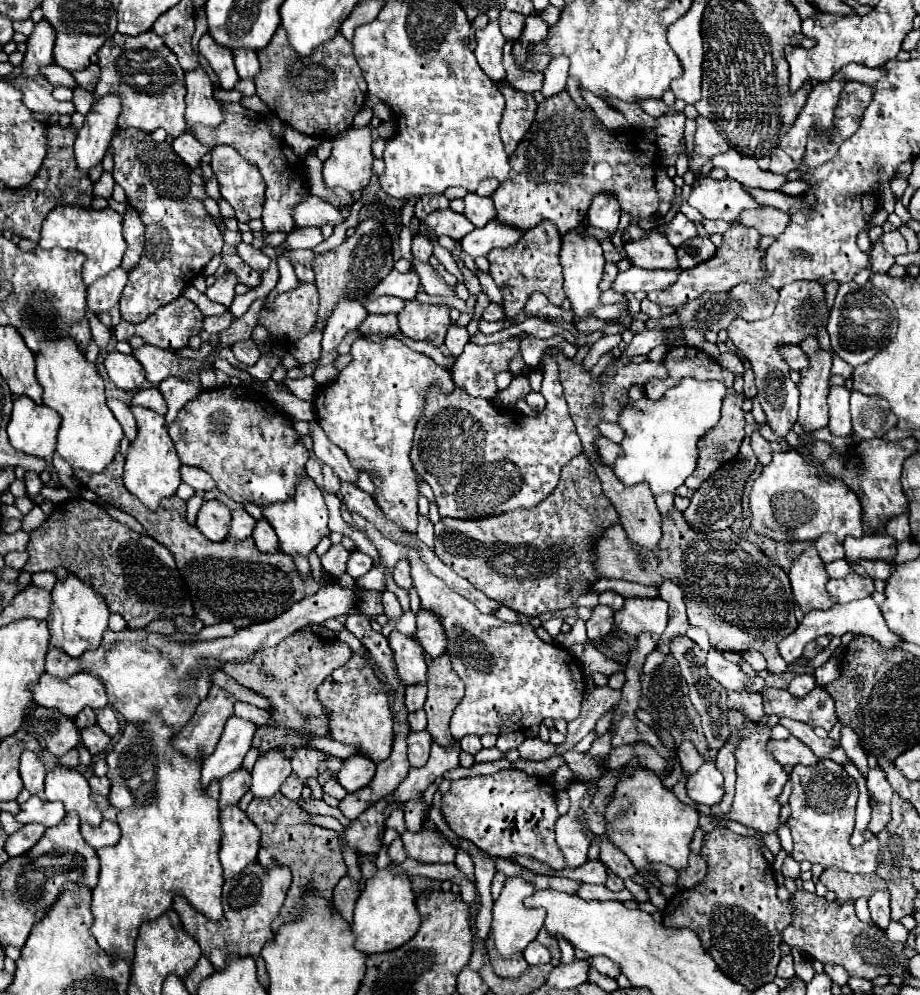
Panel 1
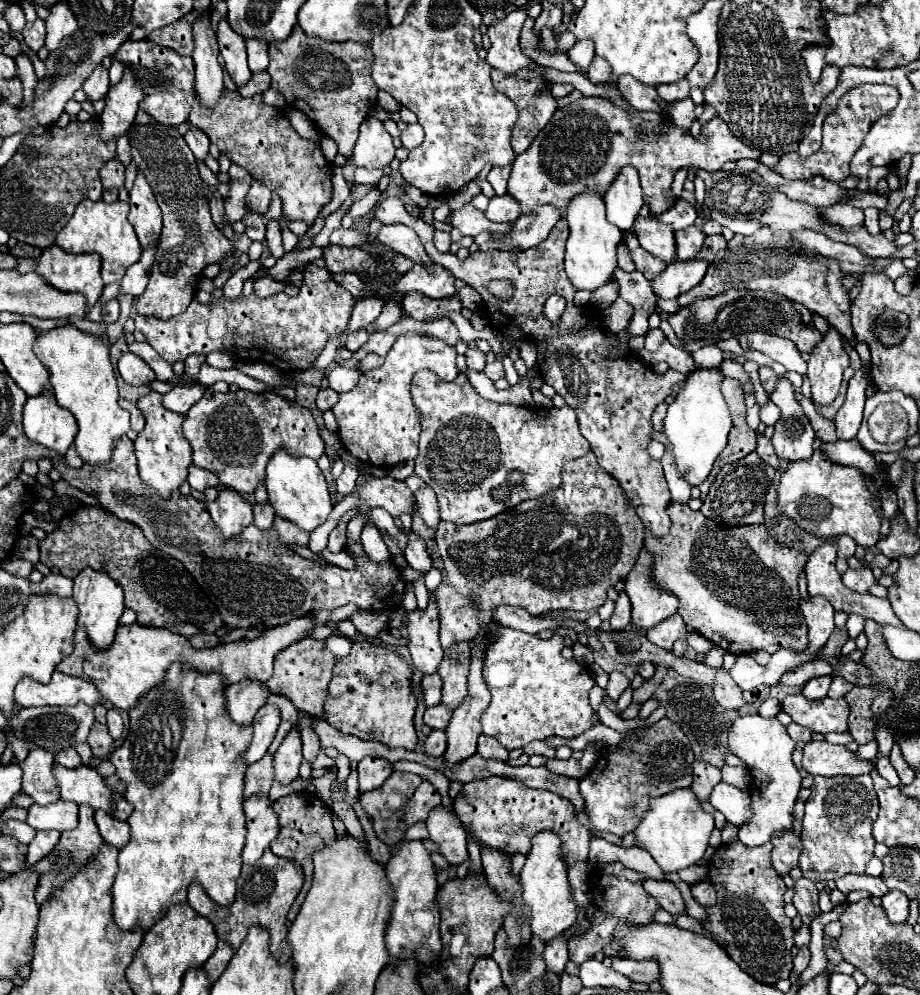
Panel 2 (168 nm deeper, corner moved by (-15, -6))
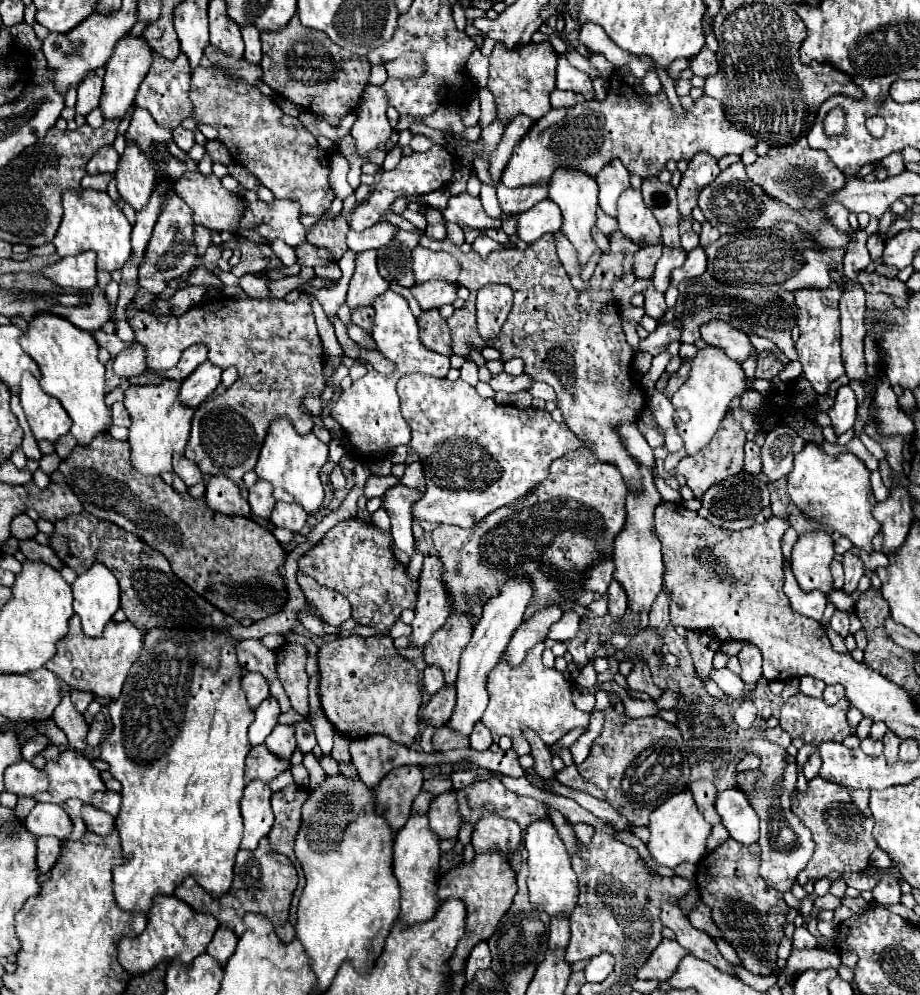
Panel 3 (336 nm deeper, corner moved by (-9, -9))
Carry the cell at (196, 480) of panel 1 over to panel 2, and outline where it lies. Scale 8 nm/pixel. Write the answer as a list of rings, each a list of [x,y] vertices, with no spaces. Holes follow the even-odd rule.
[[[190,465],[188,469],[188,483],[196,491],[204,491],[208,487],[220,487],[220,481],[216,475],[212,475],[212,471],[204,471],[196,465]]]

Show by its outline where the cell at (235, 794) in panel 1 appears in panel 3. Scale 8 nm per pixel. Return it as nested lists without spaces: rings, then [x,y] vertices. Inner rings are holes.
[[[266,744],[254,746],[246,758],[246,782],[252,782],[252,780],[270,782],[272,778],[276,778],[286,768],[290,768],[290,762],[274,756],[266,748]]]

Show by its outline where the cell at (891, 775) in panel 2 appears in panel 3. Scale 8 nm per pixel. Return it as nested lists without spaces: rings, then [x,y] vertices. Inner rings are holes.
[[[868,736],[868,738],[860,740],[860,748],[862,748],[866,754],[880,754],[880,752],[882,752],[882,742]]]

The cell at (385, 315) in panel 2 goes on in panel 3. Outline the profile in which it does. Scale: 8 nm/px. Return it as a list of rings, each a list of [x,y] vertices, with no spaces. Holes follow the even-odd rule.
[[[372,306],[370,308],[356,308],[352,312],[352,322],[364,330],[372,328],[372,320],[374,320],[374,308]]]

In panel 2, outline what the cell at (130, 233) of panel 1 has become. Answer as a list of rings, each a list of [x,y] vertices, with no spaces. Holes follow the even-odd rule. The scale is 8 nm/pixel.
[[[138,173],[134,187],[130,191],[130,213],[128,221],[134,227],[140,245],[146,249],[152,243],[158,243],[160,231],[162,231],[162,213],[154,199],[154,193],[144,179],[142,173]]]

